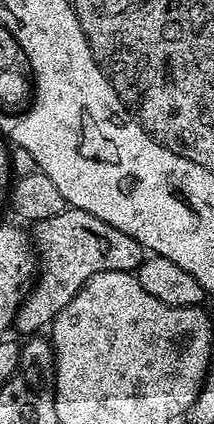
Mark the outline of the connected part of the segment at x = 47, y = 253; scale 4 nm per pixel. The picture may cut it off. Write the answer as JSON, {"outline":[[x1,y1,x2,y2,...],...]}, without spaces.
{"outline":[[68,207,63,213,55,215,52,219,37,222,33,229,32,241,40,254,40,264,36,269,36,280,31,284,25,301,19,305,16,318,16,329,26,333,25,335,41,334,43,330,53,325,55,319,60,315,60,311,64,311,64,307,68,307,68,303,72,303,72,299,80,291,80,287,84,287,84,283,88,283,88,279,92,279,92,275,100,275,100,271,134,273,144,259,142,244,136,239,132,239,132,235,124,235,124,231,104,223,104,219,96,219,96,215,88,215,88,211]]}

